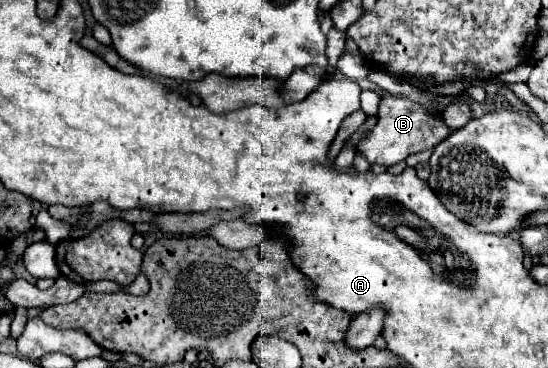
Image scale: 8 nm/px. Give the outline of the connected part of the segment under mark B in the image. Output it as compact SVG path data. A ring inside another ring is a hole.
M382 96L380 106L378 106L378 122L370 130L370 134L358 142L356 150L360 154L364 154L370 164L392 166L392 164L406 160L412 154L434 148L450 134L452 134L452 130L446 126L442 114L434 112L432 108L426 108L426 106L412 102L412 100L406 100L406 98Z

